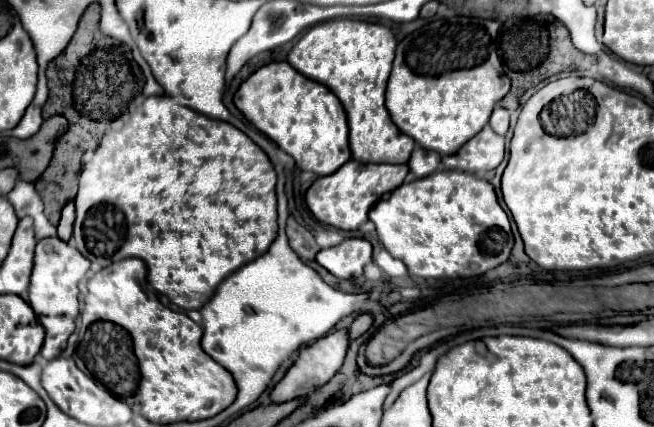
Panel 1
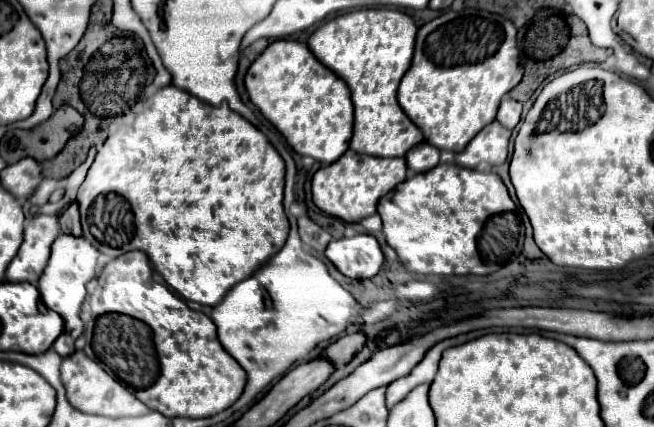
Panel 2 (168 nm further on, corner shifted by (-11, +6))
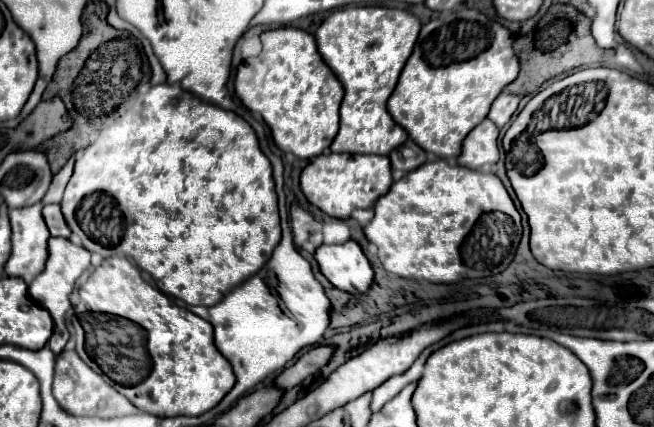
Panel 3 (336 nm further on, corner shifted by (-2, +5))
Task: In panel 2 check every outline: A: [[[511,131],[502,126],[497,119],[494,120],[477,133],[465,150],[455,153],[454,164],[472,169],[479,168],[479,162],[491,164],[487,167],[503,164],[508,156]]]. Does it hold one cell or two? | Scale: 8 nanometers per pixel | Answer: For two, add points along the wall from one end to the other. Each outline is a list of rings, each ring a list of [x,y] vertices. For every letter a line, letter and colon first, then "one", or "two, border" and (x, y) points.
A: one

